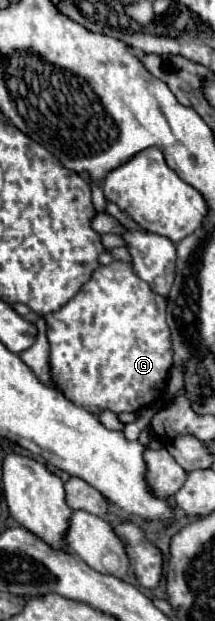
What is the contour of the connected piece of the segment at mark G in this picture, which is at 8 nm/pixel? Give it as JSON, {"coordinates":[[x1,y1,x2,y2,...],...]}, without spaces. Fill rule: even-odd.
{"coordinates":[[115,260,111,262,109,266,99,266,91,280,57,312,51,312,45,316,45,322,47,322,47,340,49,340,49,346,51,346,51,352,49,352,49,368,51,368,51,382,55,384,57,390,63,392,65,398,69,398,73,404,89,410,91,414,99,414,103,410,109,410,109,412,137,412,139,408,145,408,149,402,155,400,155,396,165,388,165,380,169,376,169,368,173,364,173,346,171,346,171,340,169,340,169,326,165,322,165,298,163,296,157,296,149,284,145,284,135,272,133,272,133,266,127,264,127,262,121,262,121,260]]}

